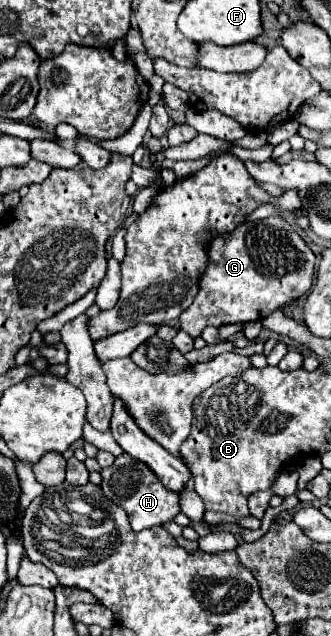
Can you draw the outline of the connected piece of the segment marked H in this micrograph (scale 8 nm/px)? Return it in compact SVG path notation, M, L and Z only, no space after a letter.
M122 453L120 457L116 457L116 461L110 467L102 469L100 473L102 473L100 487L102 487L104 495L128 513L130 525L136 533L146 527L164 525L166 521L172 521L180 513L178 495L174 491L168 491L160 483L160 479L156 479L156 475L152 475L152 471L148 471L148 467L144 467L144 463L140 463L138 459L132 459L128 453Z

